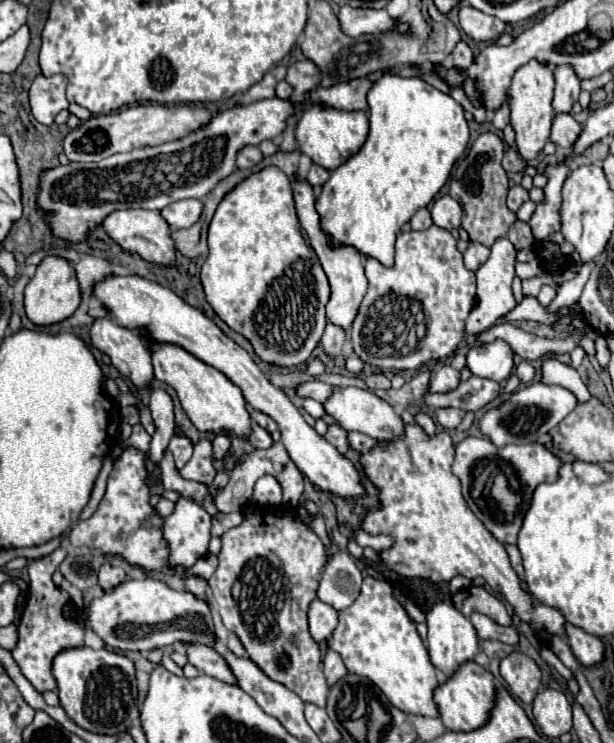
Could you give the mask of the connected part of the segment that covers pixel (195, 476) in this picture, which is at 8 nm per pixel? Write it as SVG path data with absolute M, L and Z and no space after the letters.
M199 439L195 441L195 451L191 461L179 471L179 475L183 479L191 479L191 481L201 481L211 485L217 469L213 467L213 459L211 459L211 441L209 439Z

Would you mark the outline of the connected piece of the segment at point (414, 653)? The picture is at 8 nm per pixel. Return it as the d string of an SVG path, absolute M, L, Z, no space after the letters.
M371 577L363 579L361 595L351 607L339 611L339 625L329 637L329 649L341 655L349 673L371 679L403 713L439 717L439 709L433 701L435 687L439 685L435 667L431 665L429 651L423 645L415 623L395 601L389 583Z

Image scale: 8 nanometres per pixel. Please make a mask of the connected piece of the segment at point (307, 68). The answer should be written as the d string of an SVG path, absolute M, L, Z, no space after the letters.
M297 61L295 65L289 67L287 71L287 83L295 89L291 95L291 101L303 103L307 91L315 89L319 85L319 77L323 77L323 73L319 73L319 67L313 61Z

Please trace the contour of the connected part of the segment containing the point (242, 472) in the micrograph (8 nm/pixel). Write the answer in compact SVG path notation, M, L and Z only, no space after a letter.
M275 443L273 447L269 449L257 449L253 451L249 457L243 457L241 463L231 471L231 477L229 477L229 483L227 487L215 497L215 505L221 513L231 513L243 509L249 505L249 499L251 499L251 491L253 491L253 485L259 477L263 477L265 473L271 473L283 487L285 491L285 505L287 507L297 507L299 501L301 501L301 495L303 495L303 485L305 485L305 477L303 473L299 473L299 467L295 465L295 461L291 461L287 449L283 449L281 443Z

